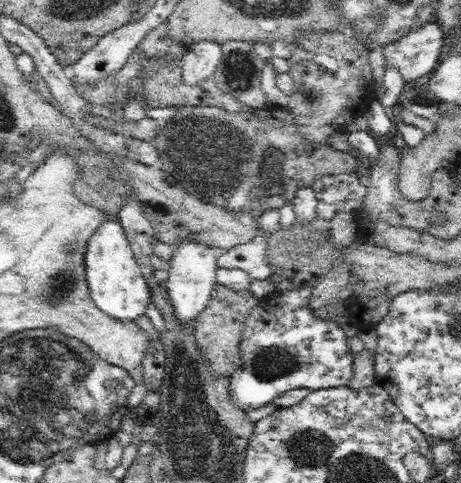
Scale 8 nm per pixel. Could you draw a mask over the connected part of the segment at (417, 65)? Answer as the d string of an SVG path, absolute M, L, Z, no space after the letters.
M426 23L383 46L386 68L397 68L405 83L433 72L445 55L445 32L439 23Z

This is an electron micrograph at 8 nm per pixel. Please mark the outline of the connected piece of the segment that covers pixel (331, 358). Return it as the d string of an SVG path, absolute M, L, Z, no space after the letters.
M275 290L260 300L246 318L239 347L242 366L230 375L228 386L232 403L246 414L272 403L287 390L336 388L352 378L354 354L348 348L344 329L332 320L314 316L309 308L312 290Z

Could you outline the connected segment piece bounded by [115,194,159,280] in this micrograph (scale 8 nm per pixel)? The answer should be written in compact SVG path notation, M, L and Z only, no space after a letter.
M130 194L126 204L118 210L117 219L123 226L125 235L133 250L138 266L141 268L142 275L150 280L154 276L155 268L150 260L154 246L159 241L155 236L154 229L150 221L143 215L141 202Z

